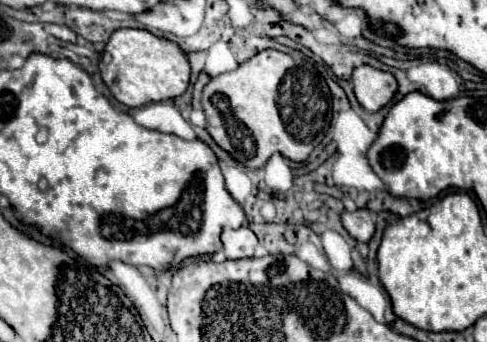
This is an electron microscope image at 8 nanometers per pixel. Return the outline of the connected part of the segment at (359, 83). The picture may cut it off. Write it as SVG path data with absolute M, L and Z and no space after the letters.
M371 66L355 68L351 82L353 82L353 92L357 102L367 112L379 112L393 100L397 92L395 76Z

